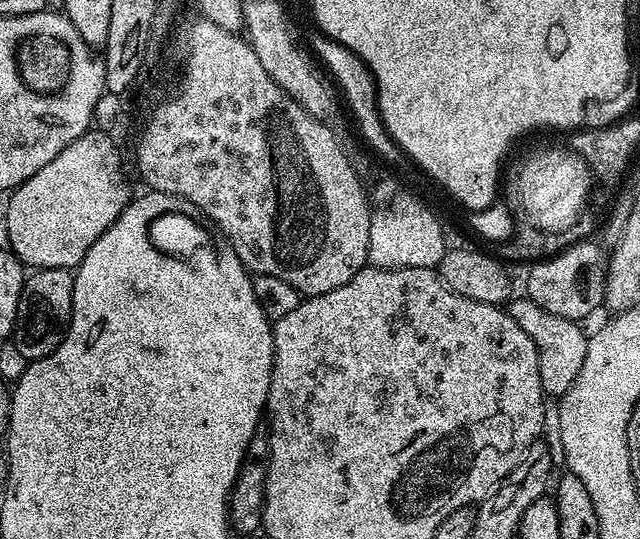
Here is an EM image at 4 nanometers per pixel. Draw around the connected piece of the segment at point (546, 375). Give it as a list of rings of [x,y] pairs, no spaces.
[[[520,294],[520,297],[509,299],[506,311],[522,330],[534,342],[538,350],[538,370],[540,381],[544,387],[545,397],[563,397],[570,390],[574,378],[578,376],[578,370],[582,370],[582,362],[586,362],[586,350],[588,349],[589,333],[583,332],[581,325],[575,320],[558,318],[558,314],[550,314],[550,310],[542,310],[538,302],[531,300],[528,295]]]

